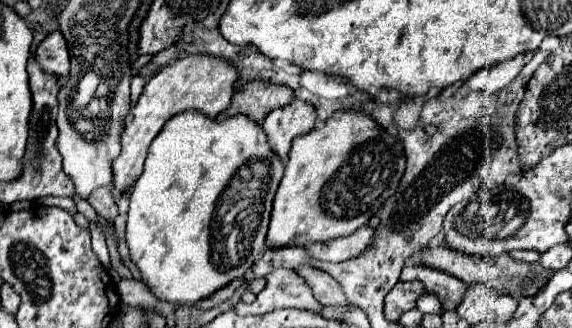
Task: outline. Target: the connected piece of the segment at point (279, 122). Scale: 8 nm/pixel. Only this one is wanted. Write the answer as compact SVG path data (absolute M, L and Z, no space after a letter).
M292 99L286 107L274 109L262 123L262 129L266 131L272 149L280 155L282 161L288 159L284 177L274 197L272 221L266 235L266 247L306 245L306 243L330 241L330 239L354 233L356 229L366 225L372 215L380 211L382 203L386 203L390 195L394 195L406 171L402 141L386 133L364 111L336 111L332 117L326 119L322 129L320 127L314 129L314 125L316 125L316 107L300 99Z

